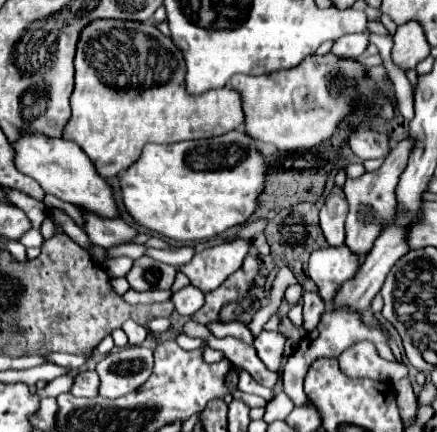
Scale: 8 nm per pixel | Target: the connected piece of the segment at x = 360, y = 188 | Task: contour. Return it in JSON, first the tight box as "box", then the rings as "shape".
{"box":[344,138,412,260],"shape":[[[410,138],[394,144],[392,150],[388,152],[384,164],[378,170],[366,172],[364,176],[354,178],[354,180],[348,178],[346,184],[344,184],[344,194],[346,194],[346,200],[350,204],[350,212],[348,212],[348,218],[346,218],[346,244],[348,244],[350,250],[360,252],[360,260],[364,260],[364,256],[372,248],[374,240],[378,238],[378,234],[382,230],[382,222],[390,220],[390,216],[394,214],[394,208],[396,208],[396,186],[398,186],[400,174],[406,168],[410,146],[412,146]]]}

